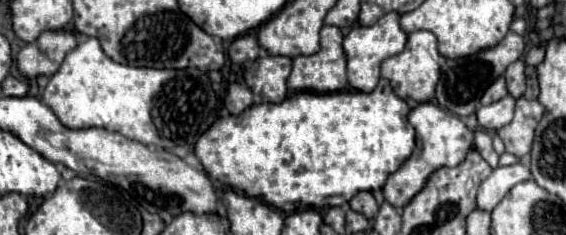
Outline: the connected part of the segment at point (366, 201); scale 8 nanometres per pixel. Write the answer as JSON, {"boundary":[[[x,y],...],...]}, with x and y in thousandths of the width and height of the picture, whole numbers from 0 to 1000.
{"boundary":[[[641,813],[641,821],[631,821],[620,855],[617,855],[617,881],[638,915],[645,915],[648,932],[655,932],[666,898],[666,864],[659,847],[659,830],[652,813]]]}

